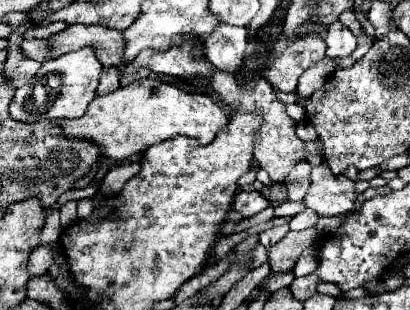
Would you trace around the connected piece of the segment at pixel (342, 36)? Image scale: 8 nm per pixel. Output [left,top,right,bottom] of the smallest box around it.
[326,22,356,58]

